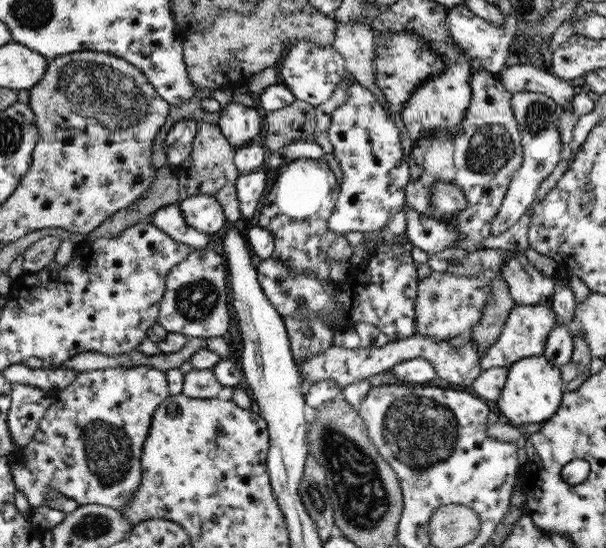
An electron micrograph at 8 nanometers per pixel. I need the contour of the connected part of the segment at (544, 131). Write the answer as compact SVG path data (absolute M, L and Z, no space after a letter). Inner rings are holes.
M539 91L517 92L512 95L512 111L522 138L523 162L509 183L501 207L491 219L490 235L497 237L519 222L519 218L535 202L535 194L541 182L555 170L555 166L561 161L561 149L564 145L558 129L558 120L563 109L549 95Z

